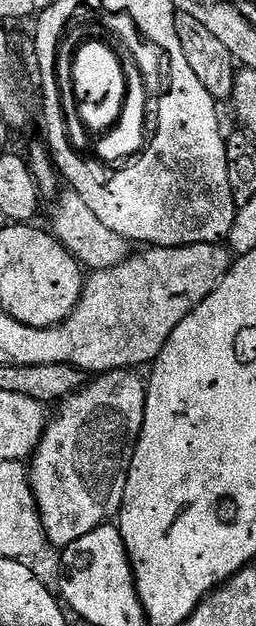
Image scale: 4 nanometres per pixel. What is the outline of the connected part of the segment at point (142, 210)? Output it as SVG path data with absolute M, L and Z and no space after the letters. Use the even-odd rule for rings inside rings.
M131 81L129 123L123 123L123 127L101 127L101 133L50 133L47 146L60 178L83 197L87 209L91 209L107 229L119 233L124 239L149 247L221 243L228 240L231 225L235 225L238 205L233 200L231 181L227 181L224 142L218 141L214 145L213 155L209 155L205 146L205 137L221 131L217 107L218 100L213 99L211 93L199 93L195 99L185 99L177 97L177 91L169 91L169 97L161 97L161 93L149 89L149 81ZM153 139L171 141L171 149L153 147Z

